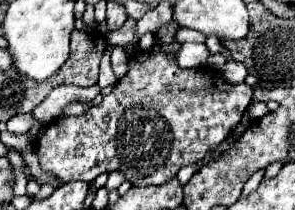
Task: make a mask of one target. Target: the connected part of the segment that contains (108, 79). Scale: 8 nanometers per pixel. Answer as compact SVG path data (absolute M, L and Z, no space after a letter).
M109 45L109 49L105 51L103 59L101 59L101 69L99 69L99 81L97 81L97 85L99 85L101 89L105 89L107 85L115 85L115 83L117 83L117 79L115 79L113 71L111 71L111 65L109 65L109 53L111 53L111 45Z

